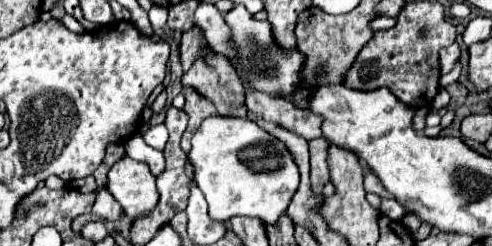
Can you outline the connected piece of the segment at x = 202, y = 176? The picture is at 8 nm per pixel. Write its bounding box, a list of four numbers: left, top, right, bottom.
[188,118,298,224]

